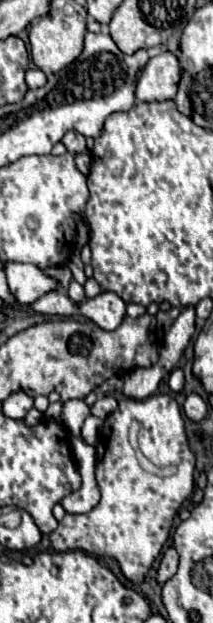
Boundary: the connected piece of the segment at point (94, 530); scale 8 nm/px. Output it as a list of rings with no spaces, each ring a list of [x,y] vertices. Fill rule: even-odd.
[[[171,395],[121,399],[117,411],[105,419],[97,443],[95,479],[101,489],[101,501],[85,515],[65,515],[59,521],[59,527],[51,533],[53,549],[79,549],[91,555],[115,557],[127,579],[133,583],[141,581],[169,539],[175,515],[189,501],[189,495],[195,489],[195,463],[197,459],[189,447],[185,421]],[[133,419],[139,423],[137,449],[129,443]],[[137,451],[151,461],[155,473],[149,473],[139,465]]]

